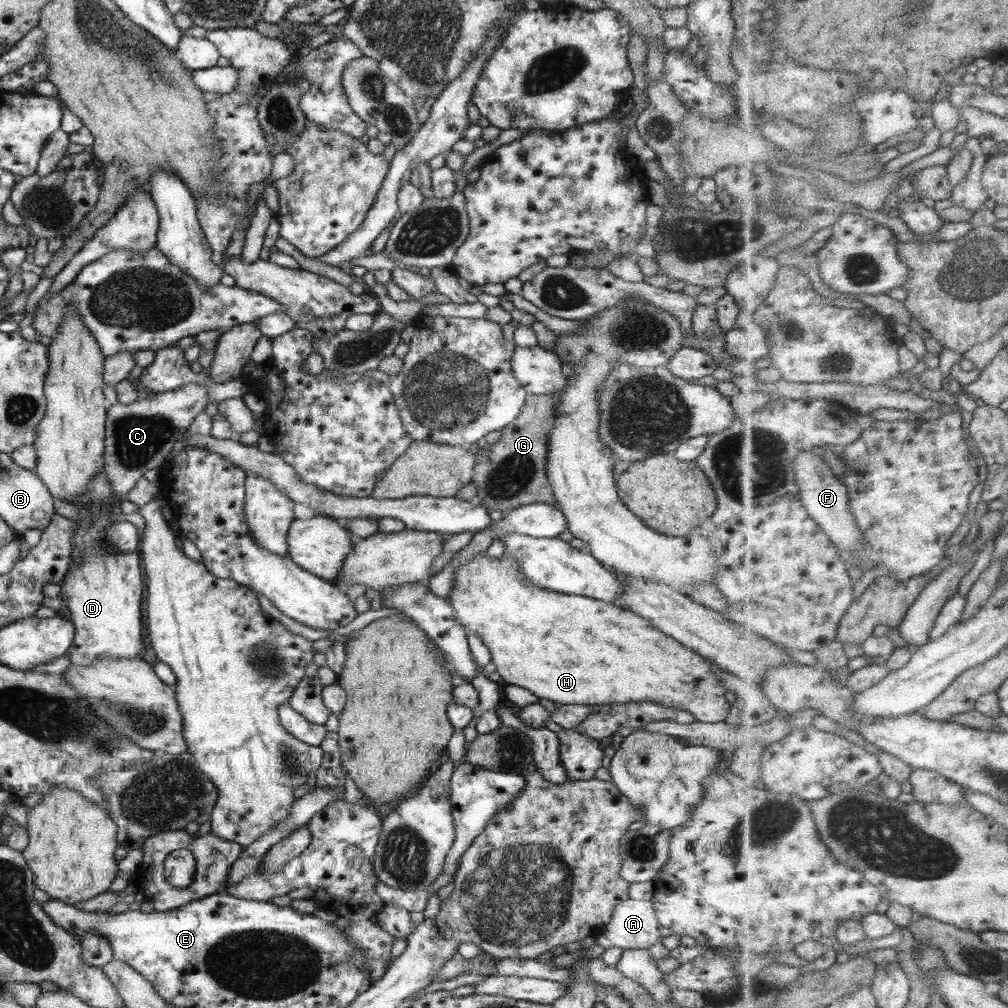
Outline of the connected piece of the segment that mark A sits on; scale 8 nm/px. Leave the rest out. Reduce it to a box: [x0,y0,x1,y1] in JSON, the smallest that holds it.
[596,898,663,949]

